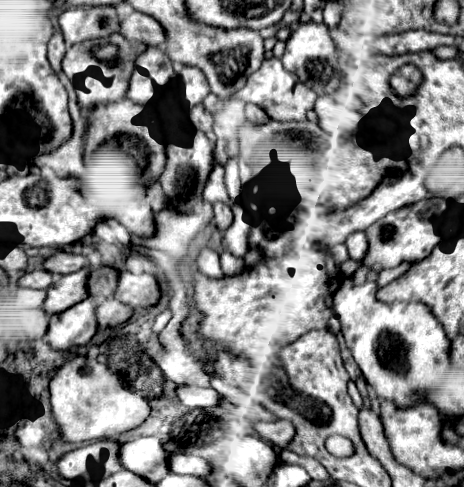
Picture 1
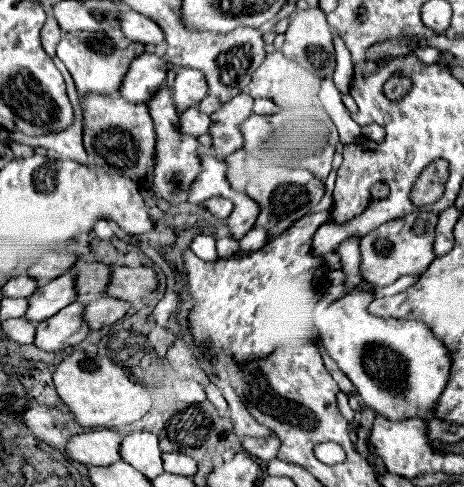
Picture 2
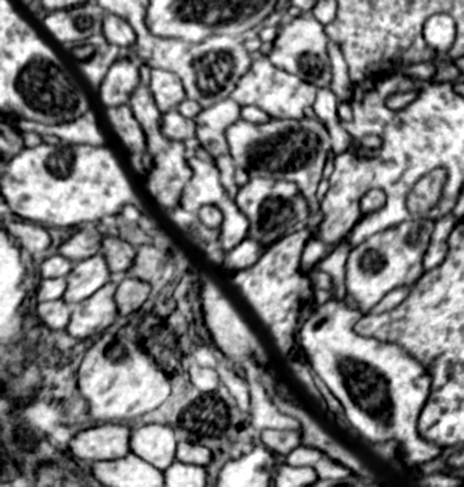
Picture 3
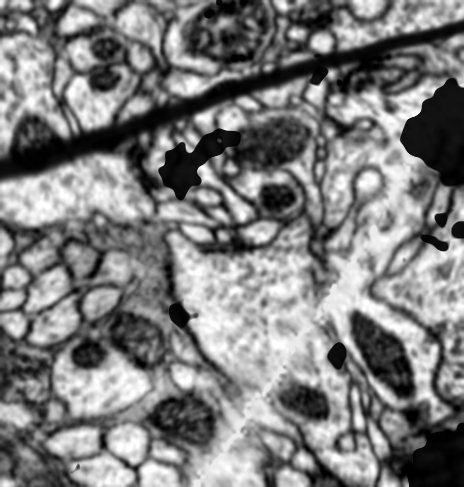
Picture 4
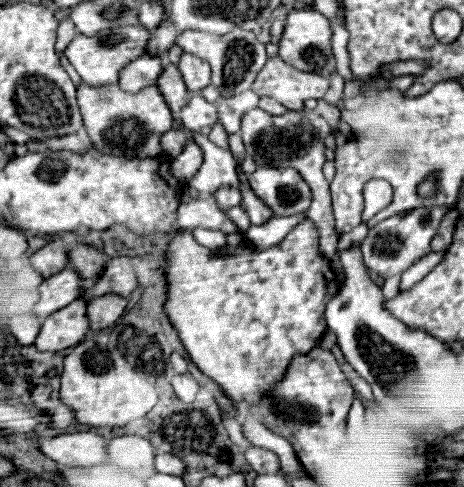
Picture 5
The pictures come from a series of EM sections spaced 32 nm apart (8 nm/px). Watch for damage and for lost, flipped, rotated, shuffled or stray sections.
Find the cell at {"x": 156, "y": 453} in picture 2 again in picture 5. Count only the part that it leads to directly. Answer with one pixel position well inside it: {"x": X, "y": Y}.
{"x": 136, "y": 455}

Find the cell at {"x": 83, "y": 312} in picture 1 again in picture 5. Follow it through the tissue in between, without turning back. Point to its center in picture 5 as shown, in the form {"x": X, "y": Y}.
{"x": 63, "y": 331}

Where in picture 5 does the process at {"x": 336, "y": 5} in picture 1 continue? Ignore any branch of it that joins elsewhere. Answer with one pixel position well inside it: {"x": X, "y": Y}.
{"x": 328, "y": 7}

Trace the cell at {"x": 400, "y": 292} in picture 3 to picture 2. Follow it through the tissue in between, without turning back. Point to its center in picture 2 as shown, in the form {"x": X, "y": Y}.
{"x": 401, "y": 286}

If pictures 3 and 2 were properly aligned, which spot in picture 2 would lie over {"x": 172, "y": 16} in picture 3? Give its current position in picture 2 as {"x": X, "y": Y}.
{"x": 202, "y": 14}

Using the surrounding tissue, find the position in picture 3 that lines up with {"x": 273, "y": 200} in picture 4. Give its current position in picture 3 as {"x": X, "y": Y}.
{"x": 270, "y": 214}

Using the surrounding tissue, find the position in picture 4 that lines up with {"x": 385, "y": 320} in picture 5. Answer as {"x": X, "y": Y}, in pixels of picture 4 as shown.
{"x": 376, "y": 305}

